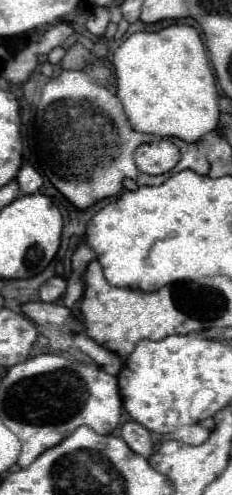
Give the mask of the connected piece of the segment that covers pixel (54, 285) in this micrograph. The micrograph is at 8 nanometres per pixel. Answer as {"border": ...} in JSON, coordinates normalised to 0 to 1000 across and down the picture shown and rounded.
{"border":[[[254,558],[203,566],[177,582],[168,582],[168,602],[185,610],[246,610],[272,594],[280,594],[280,582],[289,582],[289,570]]]}

